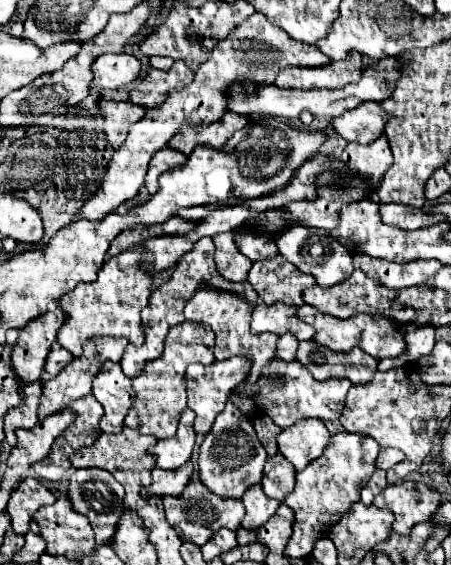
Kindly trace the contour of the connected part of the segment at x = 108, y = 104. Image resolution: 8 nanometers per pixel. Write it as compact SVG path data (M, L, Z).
M100 99L98 109L100 109L100 115L104 117L102 131L106 135L106 141L114 149L124 143L124 139L128 135L128 127L146 115L144 107L138 107L130 101L116 103L116 101L108 101L108 99Z

